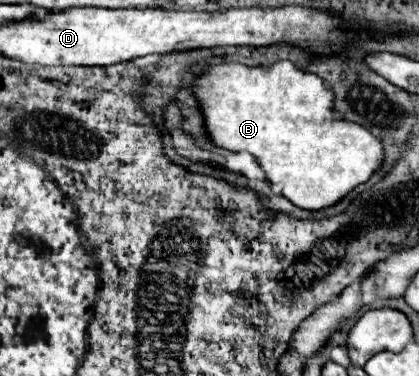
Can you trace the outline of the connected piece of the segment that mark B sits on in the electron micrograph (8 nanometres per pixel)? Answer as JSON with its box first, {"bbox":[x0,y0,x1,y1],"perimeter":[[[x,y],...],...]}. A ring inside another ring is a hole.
{"bbox":[195,62,383,210],"perimeter":[[[277,62],[273,66],[249,68],[243,64],[219,64],[195,82],[197,100],[201,104],[207,132],[213,142],[233,152],[253,154],[265,170],[265,178],[279,186],[281,194],[295,206],[305,210],[321,210],[341,200],[357,184],[365,182],[383,160],[381,142],[361,124],[333,118],[333,92],[315,76],[301,72],[291,62]]]}

